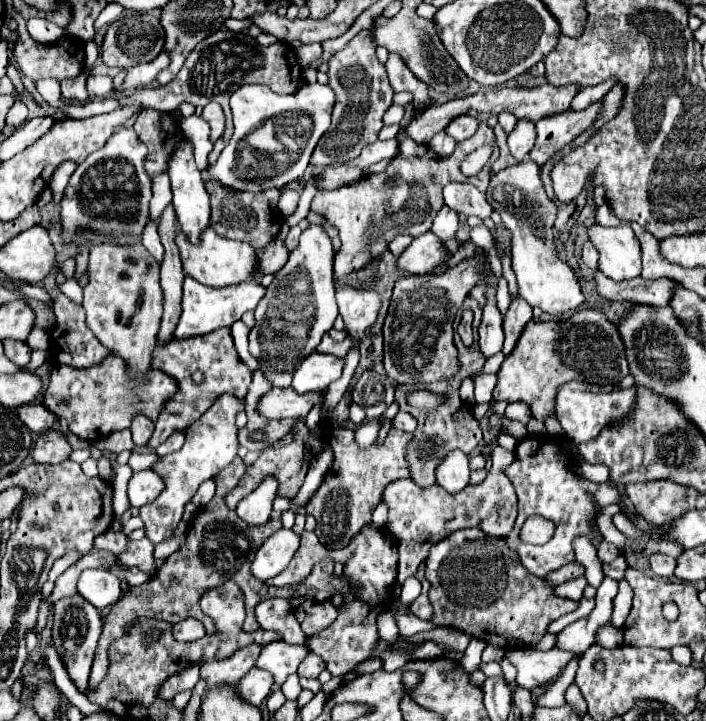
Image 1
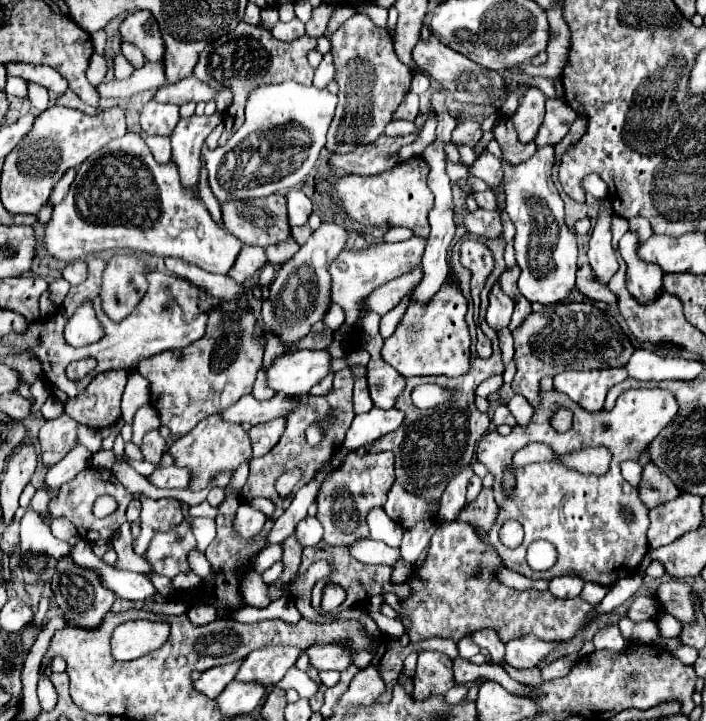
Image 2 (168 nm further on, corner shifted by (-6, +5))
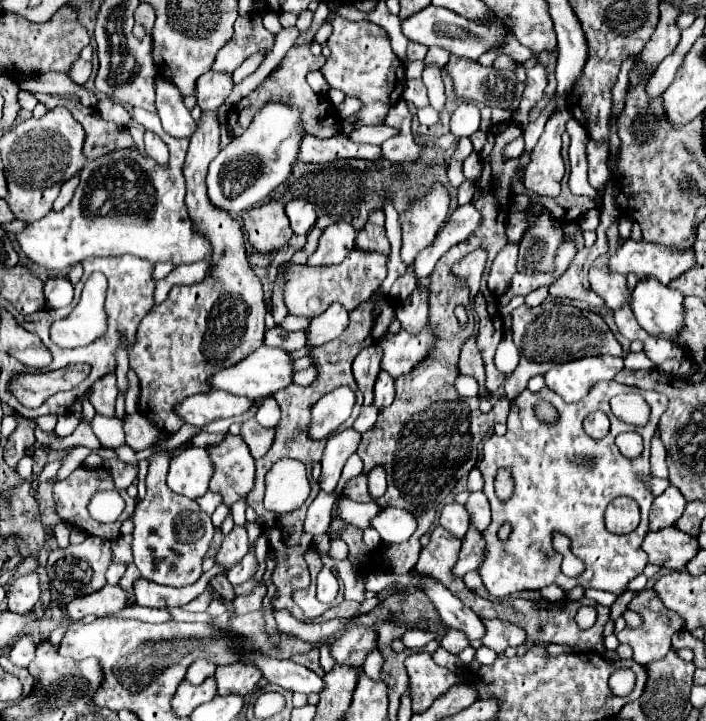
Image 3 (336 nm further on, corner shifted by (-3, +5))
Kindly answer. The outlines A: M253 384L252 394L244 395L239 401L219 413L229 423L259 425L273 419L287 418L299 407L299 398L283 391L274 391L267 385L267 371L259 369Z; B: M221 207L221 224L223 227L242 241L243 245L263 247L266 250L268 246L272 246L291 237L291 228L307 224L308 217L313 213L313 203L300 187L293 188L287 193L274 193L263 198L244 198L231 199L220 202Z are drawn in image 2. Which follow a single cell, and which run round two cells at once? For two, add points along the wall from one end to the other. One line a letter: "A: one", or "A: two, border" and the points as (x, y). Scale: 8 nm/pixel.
A: two, border (275, 392), (271, 397), (264, 400), (251, 394)
B: two, border (285, 193), (286, 215), (288, 224), (291, 227)

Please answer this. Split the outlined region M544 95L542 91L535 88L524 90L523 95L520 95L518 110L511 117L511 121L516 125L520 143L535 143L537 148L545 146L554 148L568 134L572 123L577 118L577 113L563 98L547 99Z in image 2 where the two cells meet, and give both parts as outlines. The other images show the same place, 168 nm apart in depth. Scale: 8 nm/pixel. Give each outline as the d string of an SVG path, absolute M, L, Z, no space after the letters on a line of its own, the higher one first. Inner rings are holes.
M535 88L524 90L520 95L516 114L511 117L518 131L520 143L533 143L545 117L545 94Z
M563 98L546 99L545 117L533 143L537 148L545 146L554 148L566 137L576 118L576 111L568 106Z

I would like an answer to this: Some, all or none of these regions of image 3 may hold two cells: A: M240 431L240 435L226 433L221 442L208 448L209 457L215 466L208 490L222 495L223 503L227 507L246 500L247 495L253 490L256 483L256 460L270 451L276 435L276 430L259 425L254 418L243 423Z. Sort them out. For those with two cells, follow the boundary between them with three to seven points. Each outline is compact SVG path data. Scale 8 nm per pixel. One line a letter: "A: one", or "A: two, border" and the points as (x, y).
A: two, border (240, 435), (249, 454), (255, 460)

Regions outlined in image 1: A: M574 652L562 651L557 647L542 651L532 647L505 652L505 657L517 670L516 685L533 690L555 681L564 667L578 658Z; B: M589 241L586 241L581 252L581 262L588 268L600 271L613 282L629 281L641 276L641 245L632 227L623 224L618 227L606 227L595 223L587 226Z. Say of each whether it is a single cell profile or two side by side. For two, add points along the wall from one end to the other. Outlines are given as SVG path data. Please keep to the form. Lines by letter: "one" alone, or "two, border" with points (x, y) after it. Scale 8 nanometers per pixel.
A: one
B: two, border (589, 240), (597, 250), (599, 270)

